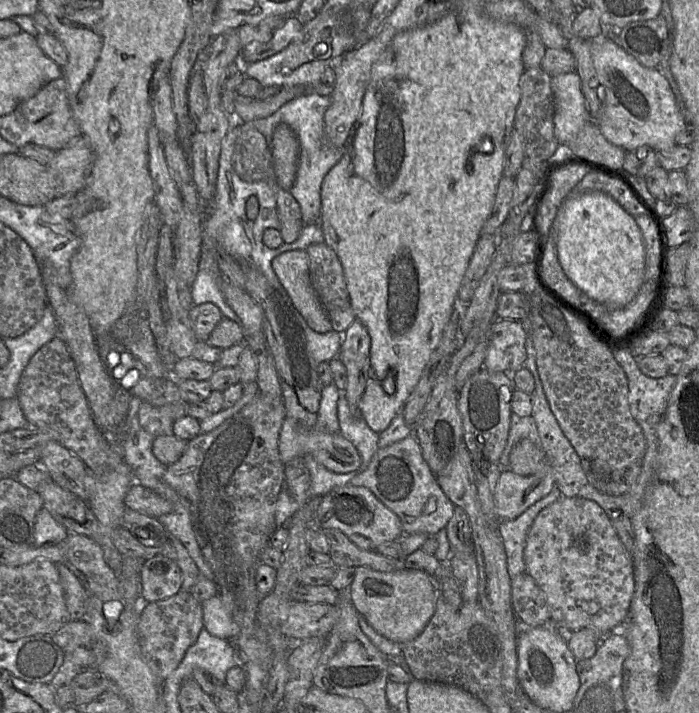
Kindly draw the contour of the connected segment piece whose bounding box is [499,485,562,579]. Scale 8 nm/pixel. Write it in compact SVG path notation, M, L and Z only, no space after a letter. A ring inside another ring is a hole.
M554 485L553 489L545 497L541 498L520 516L515 519L499 520L500 535L504 543L507 556L507 569L511 579L526 572L524 562L524 549L528 531L536 516L547 506L562 497L560 490Z

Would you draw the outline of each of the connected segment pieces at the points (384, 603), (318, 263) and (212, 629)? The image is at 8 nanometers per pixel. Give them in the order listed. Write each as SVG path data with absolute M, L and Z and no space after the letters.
M355 567L349 595L358 613L377 633L395 643L405 644L418 637L433 616L437 587L432 576L417 569L382 572Z
M325 242L312 243L305 251L309 258L310 281L331 321L332 330L344 333L356 316L341 261Z
M219 593L202 603L202 612L204 627L211 635L230 642L239 636L239 627Z

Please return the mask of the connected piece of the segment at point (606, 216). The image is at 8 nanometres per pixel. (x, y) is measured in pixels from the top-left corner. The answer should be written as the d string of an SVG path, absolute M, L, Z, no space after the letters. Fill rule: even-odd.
M566 190L555 205L559 263L566 276L588 297L614 309L625 307L644 282L645 246L635 218L611 196Z

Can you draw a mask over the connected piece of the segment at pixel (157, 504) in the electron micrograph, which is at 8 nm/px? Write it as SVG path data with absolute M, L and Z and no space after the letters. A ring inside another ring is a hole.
M133 483L125 498L125 507L158 519L172 511L172 503L139 483Z

